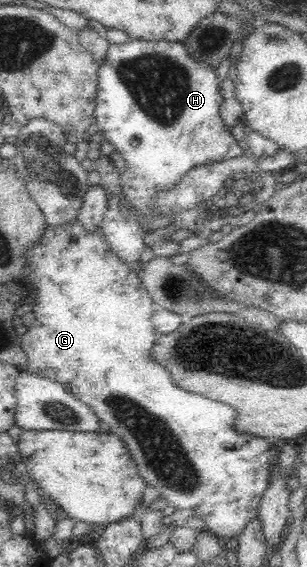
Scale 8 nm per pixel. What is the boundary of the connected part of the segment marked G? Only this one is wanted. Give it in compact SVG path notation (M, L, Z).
M75 219L73 223L69 223L69 227L45 227L45 233L39 239L39 243L29 247L25 266L27 266L27 271L22 276L19 276L16 281L21 284L27 284L28 288L33 286L37 290L37 297L35 297L32 312L30 318L28 318L28 330L21 336L22 348L28 358L28 372L58 381L63 385L69 385L72 388L69 390L69 393L83 403L88 404L93 413L109 425L111 432L115 432L115 434L123 438L125 446L129 448L131 458L137 462L139 475L145 478L145 482L147 482L149 487L157 489L160 496L166 499L171 508L175 510L193 510L195 517L204 519L204 529L211 531L211 533L224 541L231 542L233 538L239 536L245 525L259 515L260 499L263 497L263 492L268 488L270 471L273 468L279 468L280 470L278 454L282 442L273 444L271 440L267 440L264 437L235 431L236 409L232 407L229 409L230 405L221 405L218 401L207 399L204 395L185 393L184 389L180 387L177 389L177 386L173 385L174 381L169 376L167 368L157 364L150 354L150 349L157 336L154 333L152 322L152 317L157 307L149 293L144 289L137 273L131 271L131 266L121 261L119 255L113 252L112 246L107 242L100 228L95 229L93 233L87 233L78 219Z

